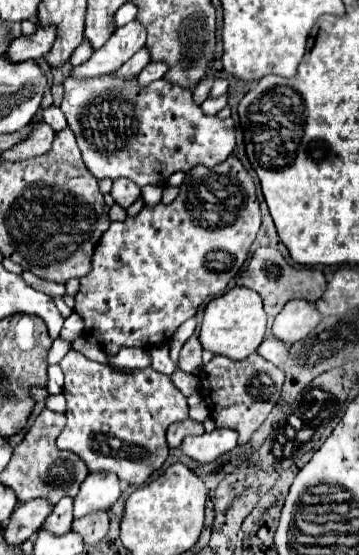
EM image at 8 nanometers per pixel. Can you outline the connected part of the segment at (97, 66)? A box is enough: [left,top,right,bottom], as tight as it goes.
[71,20,147,78]

